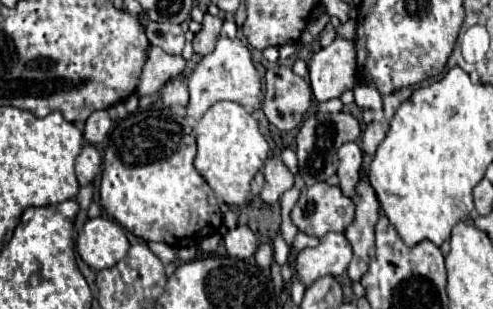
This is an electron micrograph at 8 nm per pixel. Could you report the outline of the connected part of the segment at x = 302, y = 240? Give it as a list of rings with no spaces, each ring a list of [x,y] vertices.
[[[297,233],[295,235],[295,239],[293,239],[293,249],[295,251],[301,251],[301,249],[305,249],[305,247],[315,247],[319,243],[319,239],[317,237],[311,237],[311,235],[305,235],[305,233]]]

